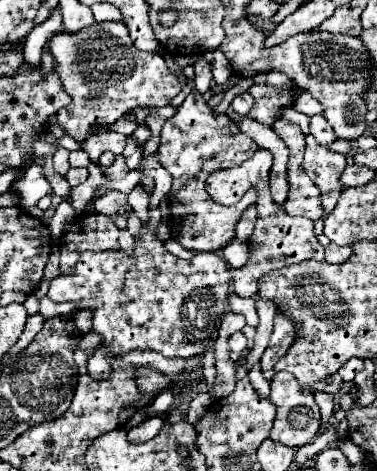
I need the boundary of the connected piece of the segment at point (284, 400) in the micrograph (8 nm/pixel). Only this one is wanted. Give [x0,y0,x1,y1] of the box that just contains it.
[269,371,319,447]

